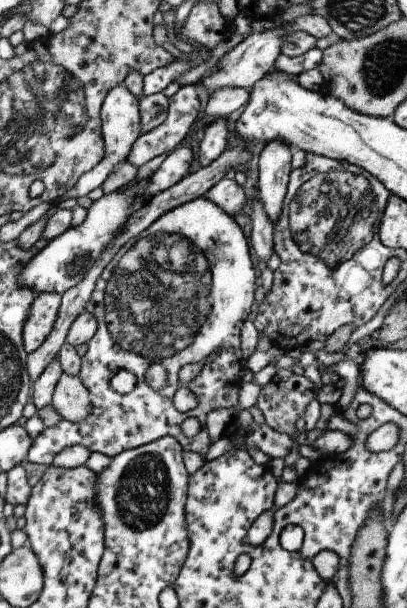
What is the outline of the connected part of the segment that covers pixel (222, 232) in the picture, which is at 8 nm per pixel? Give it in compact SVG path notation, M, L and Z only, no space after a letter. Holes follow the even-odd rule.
M205 197L169 210L147 229L126 241L105 266L85 306L85 310L95 316L98 326L95 335L87 342L88 349L82 357L77 377L89 390L92 413L80 422L61 420L57 425L45 428L32 441L28 460L34 464L50 466L63 448L77 444L84 445L90 452L114 458L117 454L163 436L174 437L183 450L195 451L204 457L211 445L205 424L207 414L220 407L237 405L239 399L239 371L246 365L240 350L240 331L243 324L253 316L251 305L260 283L254 270L256 258L249 251L249 244L234 217ZM217 347L222 350L215 361L204 365L186 386L197 396L197 407L188 412L179 412L173 406L173 395L181 387L179 371L187 363L205 361ZM159 361L168 371L168 384L156 390L147 385L145 372L152 362ZM121 369L130 371L136 377L135 388L126 394L119 394L111 387L111 378ZM191 416L197 417L201 429L197 435L189 438L181 432L181 423Z

